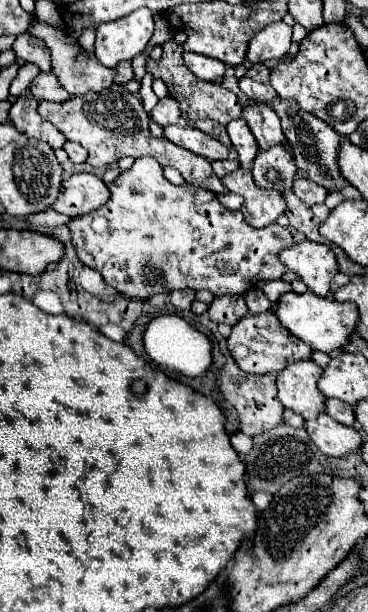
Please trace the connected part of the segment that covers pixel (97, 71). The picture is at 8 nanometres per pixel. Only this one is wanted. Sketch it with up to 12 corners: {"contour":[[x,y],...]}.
{"contour":[[39,18],[27,32],[49,46],[53,74],[73,96],[103,92],[115,70]]}

